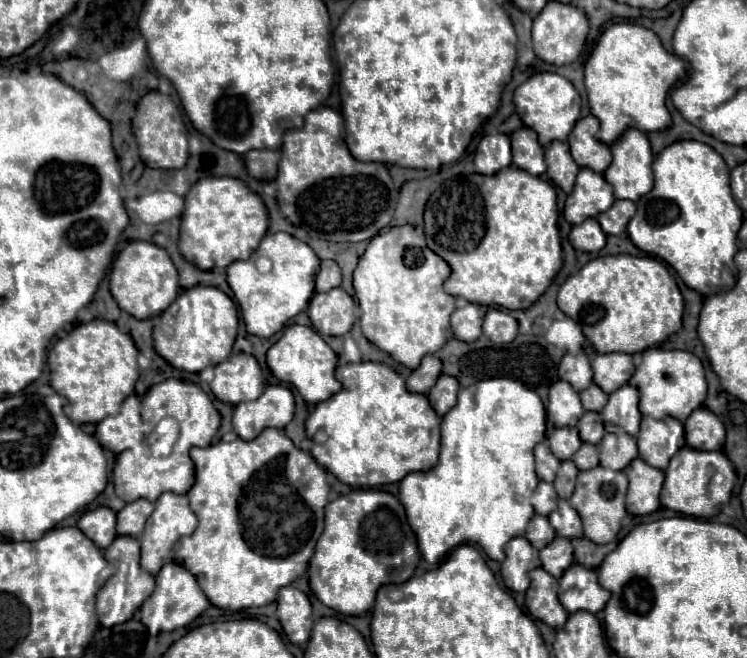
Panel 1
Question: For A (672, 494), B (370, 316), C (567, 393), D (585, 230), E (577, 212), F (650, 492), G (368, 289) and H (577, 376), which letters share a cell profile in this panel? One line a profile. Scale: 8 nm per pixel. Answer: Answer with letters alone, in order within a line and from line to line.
A
B G
C
D
E
F
H

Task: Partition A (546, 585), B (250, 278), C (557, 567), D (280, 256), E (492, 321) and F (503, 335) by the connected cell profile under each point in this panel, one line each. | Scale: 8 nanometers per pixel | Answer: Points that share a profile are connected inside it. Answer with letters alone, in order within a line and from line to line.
A
B D
C
E F

